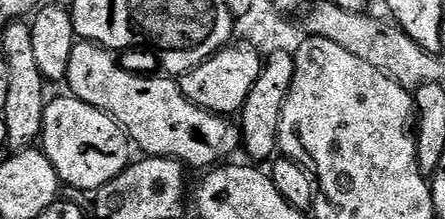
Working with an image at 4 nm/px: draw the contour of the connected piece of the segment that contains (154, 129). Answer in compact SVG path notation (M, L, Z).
M85 41L75 42L72 49L72 57L68 57L68 73L64 80L65 86L70 86L69 94L75 99L84 101L104 113L108 117L115 119L126 132L131 144L138 147L150 157L159 159L175 159L177 163L190 167L202 167L210 169L221 164L225 155L230 155L240 143L240 135L237 130L226 127L227 120L220 115L213 115L211 111L200 109L184 97L184 93L179 89L177 82L170 77L153 79L152 76L133 75L130 71L125 71L117 63L115 56L107 51L105 47L99 47L96 43Z

